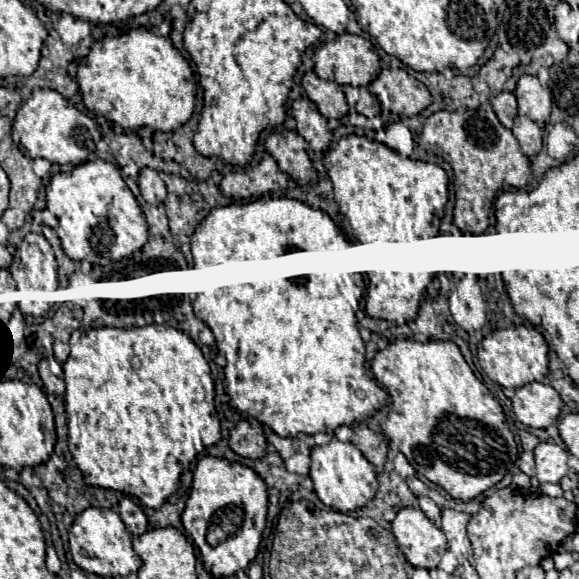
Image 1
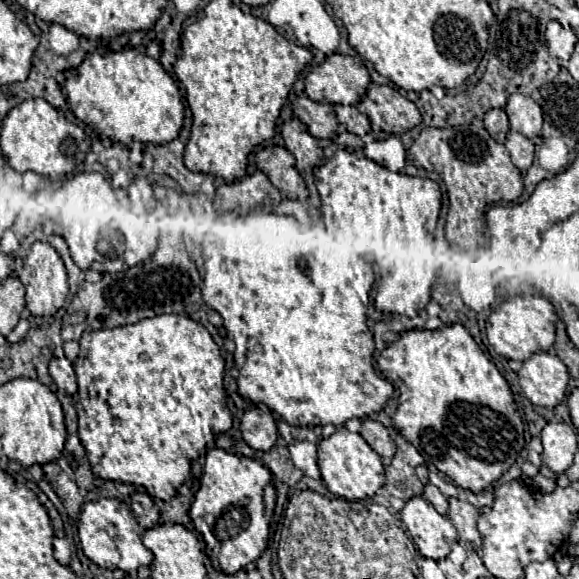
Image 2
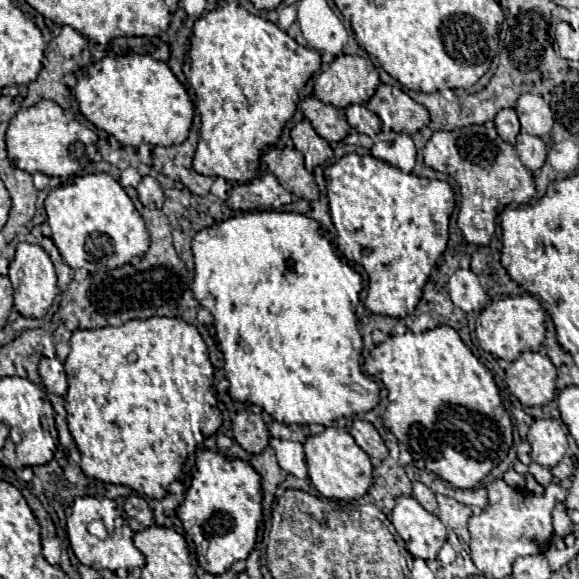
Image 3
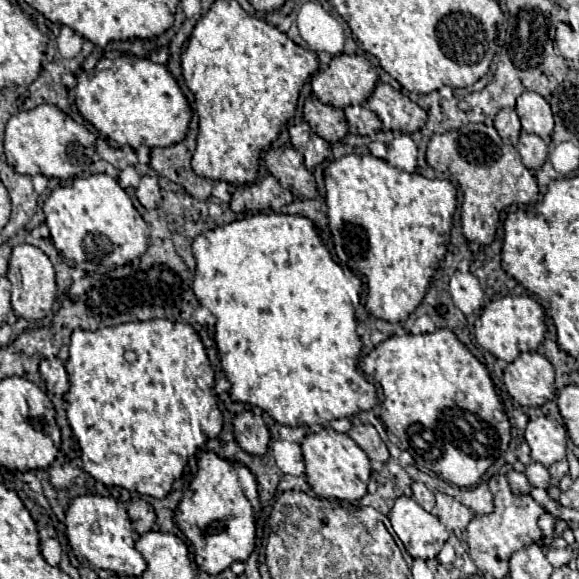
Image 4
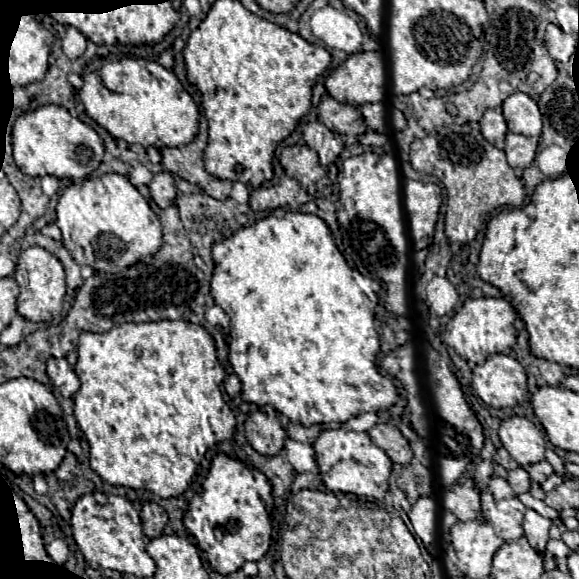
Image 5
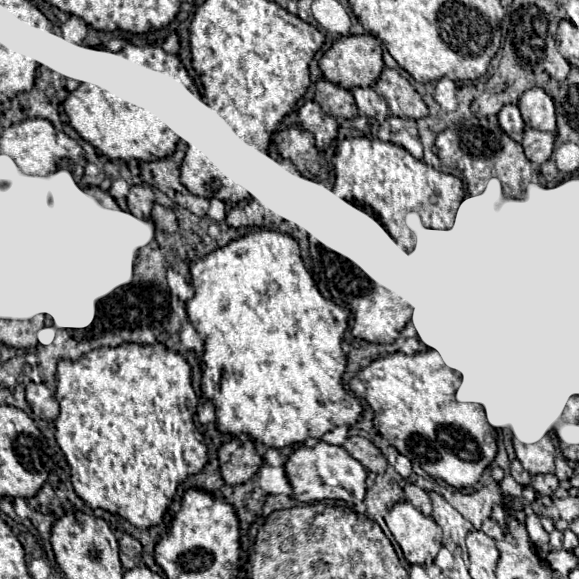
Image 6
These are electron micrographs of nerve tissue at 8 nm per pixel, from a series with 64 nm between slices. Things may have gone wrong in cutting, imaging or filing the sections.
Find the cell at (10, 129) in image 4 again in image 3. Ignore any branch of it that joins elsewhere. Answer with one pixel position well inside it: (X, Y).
(42, 140)

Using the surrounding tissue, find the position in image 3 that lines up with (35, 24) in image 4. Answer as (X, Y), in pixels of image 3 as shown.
(35, 24)

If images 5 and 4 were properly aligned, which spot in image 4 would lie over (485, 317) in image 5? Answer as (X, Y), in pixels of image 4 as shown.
(513, 314)

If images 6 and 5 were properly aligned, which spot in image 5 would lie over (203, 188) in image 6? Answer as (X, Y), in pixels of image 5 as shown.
(226, 174)

